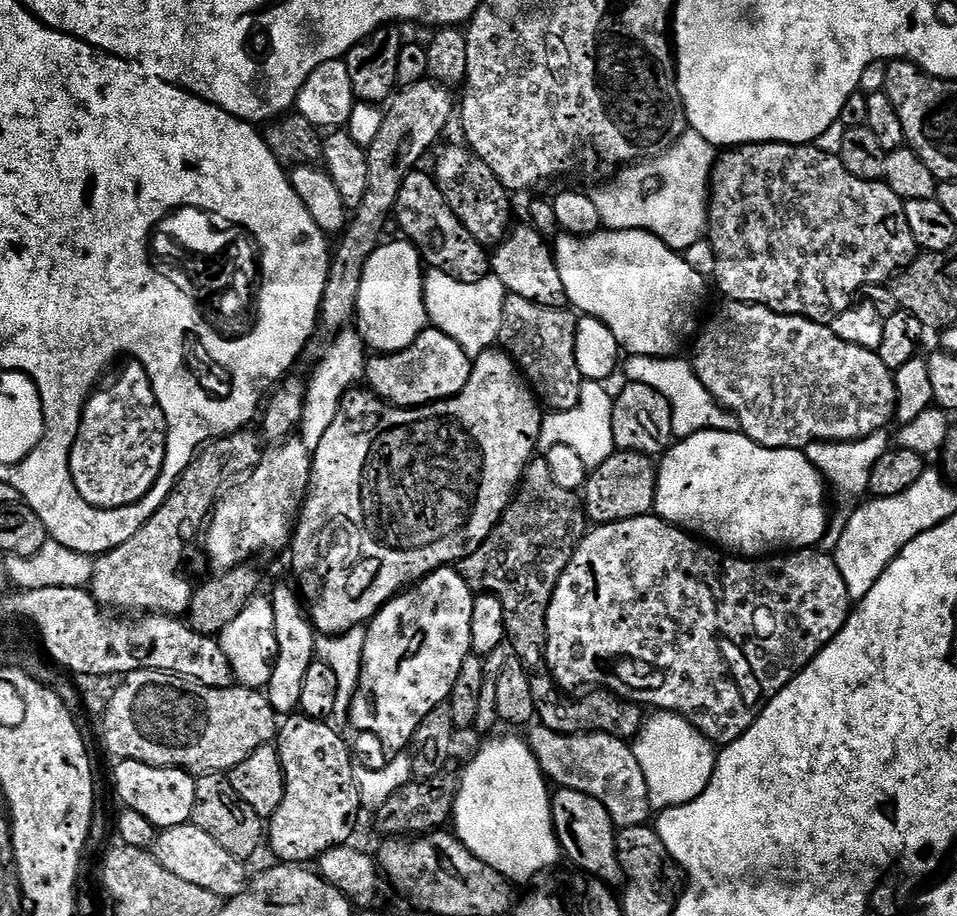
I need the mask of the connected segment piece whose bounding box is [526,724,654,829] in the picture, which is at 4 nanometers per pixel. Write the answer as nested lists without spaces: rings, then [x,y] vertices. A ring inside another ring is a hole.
[[[541,724],[533,725],[529,731],[526,739],[534,758],[538,758],[540,769],[553,785],[598,798],[617,829],[649,823],[654,809],[646,786],[646,774],[642,774],[642,766],[638,766],[638,758],[627,741],[601,732],[562,735]]]

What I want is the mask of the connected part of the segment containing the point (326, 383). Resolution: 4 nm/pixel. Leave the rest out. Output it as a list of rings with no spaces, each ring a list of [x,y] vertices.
[[[348,325],[343,329],[317,361],[318,366],[306,382],[302,419],[298,427],[300,439],[309,451],[316,450],[323,435],[330,428],[330,423],[334,422],[334,417],[340,409],[345,394],[357,385],[356,382],[361,383],[364,380],[367,361],[368,354],[363,337],[360,335],[359,329],[353,325]]]

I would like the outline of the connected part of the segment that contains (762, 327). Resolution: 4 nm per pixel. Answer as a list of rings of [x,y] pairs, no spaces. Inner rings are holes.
[[[724,302],[701,332],[695,346],[694,356],[690,358],[692,368],[707,392],[719,402],[727,412],[733,412],[740,423],[740,431],[745,436],[767,448],[799,448],[807,449],[821,442],[841,444],[847,440],[860,440],[872,432],[887,429],[893,423],[896,414],[896,378],[893,372],[882,362],[879,351],[862,346],[854,346],[850,342],[842,342],[832,332],[828,324],[819,324],[801,316],[780,316],[757,304],[737,304]]]

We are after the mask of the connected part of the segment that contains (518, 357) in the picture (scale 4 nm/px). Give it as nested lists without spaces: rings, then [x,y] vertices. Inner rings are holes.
[[[505,295],[499,347],[511,356],[541,405],[552,412],[574,410],[582,394],[585,379],[580,375],[575,358],[577,321],[567,307],[547,308],[526,302],[526,298]]]

